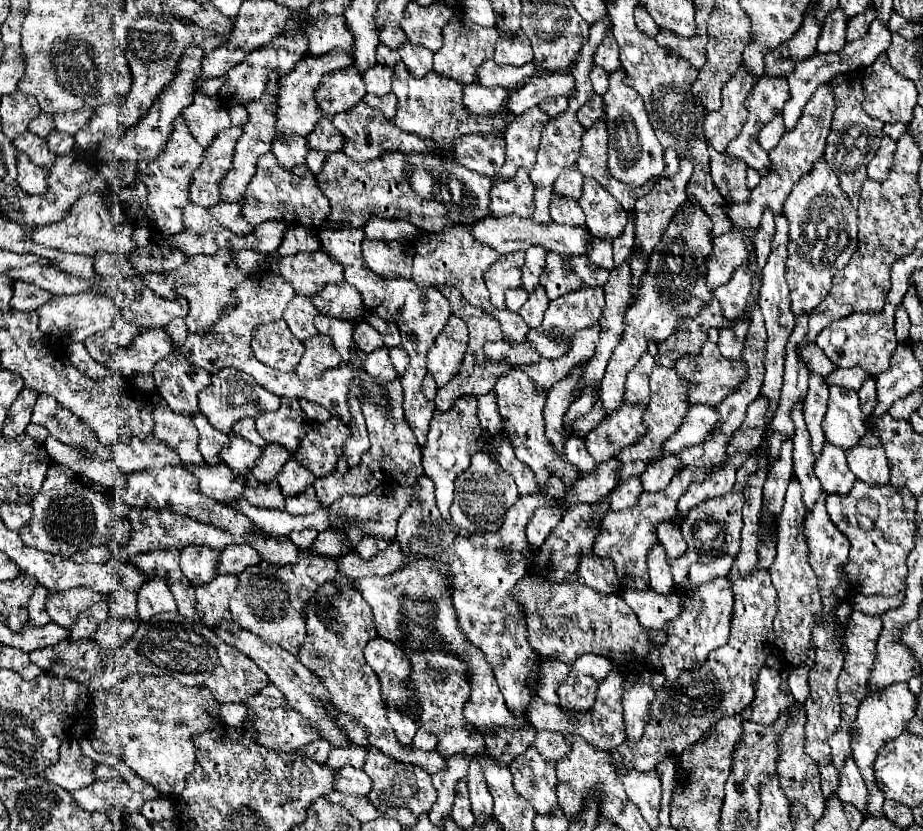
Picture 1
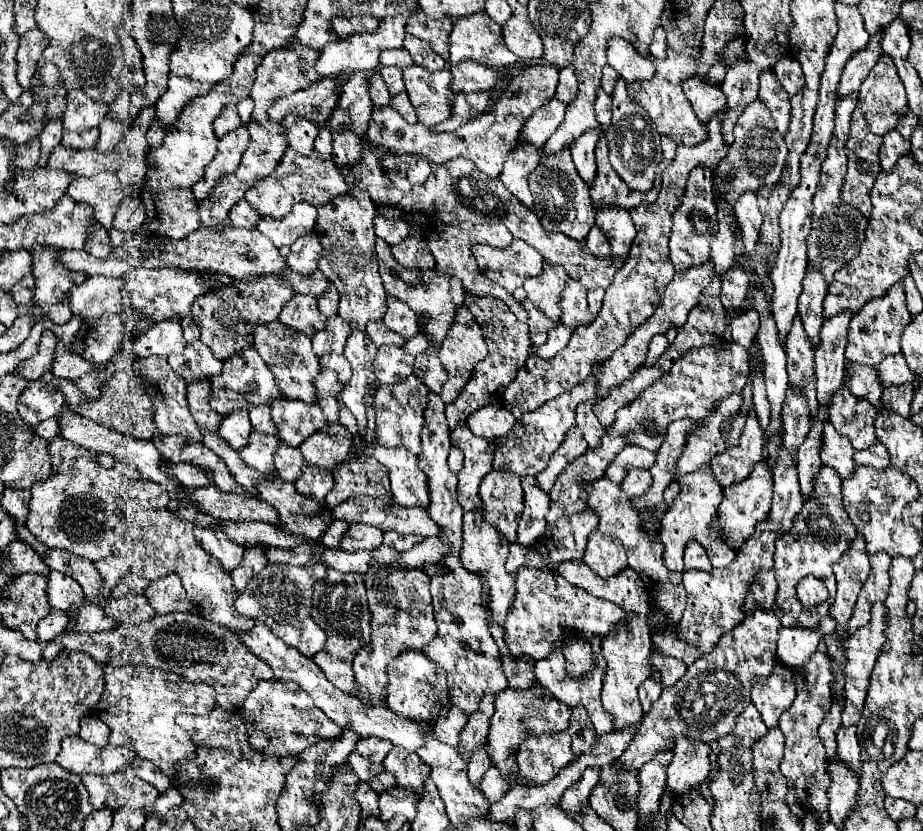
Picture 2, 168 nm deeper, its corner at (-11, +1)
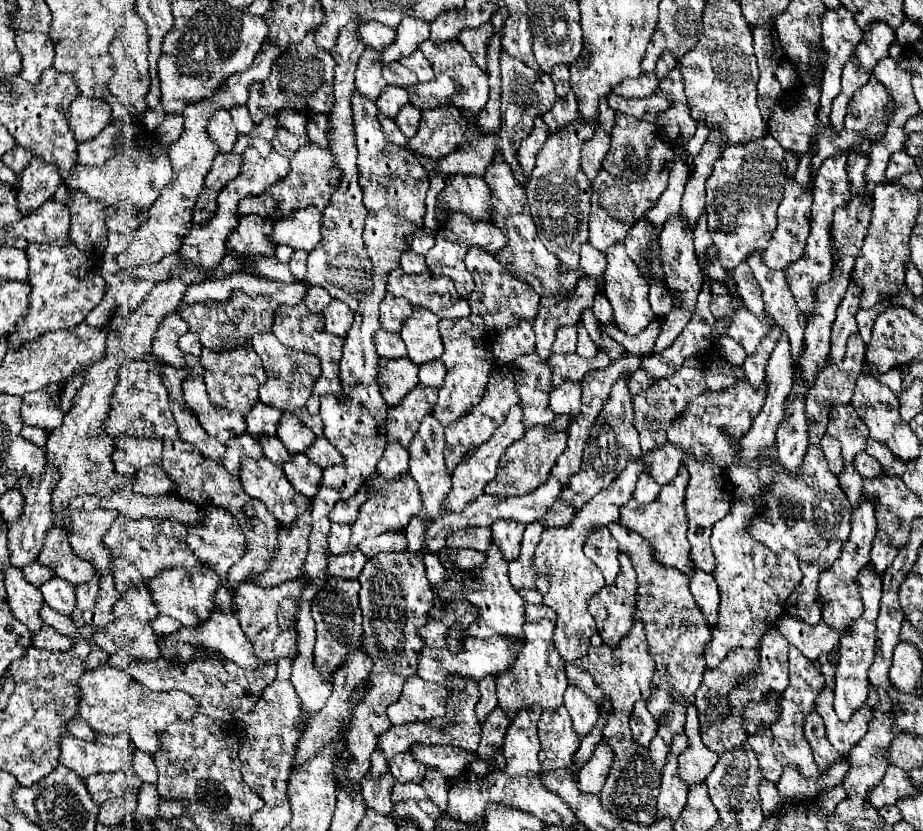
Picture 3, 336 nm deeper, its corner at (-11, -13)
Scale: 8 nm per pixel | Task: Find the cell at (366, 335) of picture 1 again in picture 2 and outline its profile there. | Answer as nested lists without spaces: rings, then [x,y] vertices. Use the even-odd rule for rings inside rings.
[[[371,321],[371,323],[367,325],[367,333],[369,333],[371,341],[373,341],[377,347],[381,347],[381,345],[399,345],[399,347],[401,347],[401,345],[405,343],[405,339],[403,339],[399,333],[393,333],[393,331],[385,329],[383,321]]]

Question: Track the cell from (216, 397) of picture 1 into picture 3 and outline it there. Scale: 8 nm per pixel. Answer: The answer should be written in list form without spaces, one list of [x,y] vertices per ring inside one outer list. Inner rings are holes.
[[[247,343],[241,349],[233,349],[225,353],[203,351],[199,361],[201,367],[205,369],[205,385],[207,385],[209,401],[219,409],[229,409],[229,411],[239,411],[243,415],[249,415],[251,407],[259,401],[257,389],[261,383],[265,383],[265,369],[261,367],[261,359],[253,351],[251,343]]]

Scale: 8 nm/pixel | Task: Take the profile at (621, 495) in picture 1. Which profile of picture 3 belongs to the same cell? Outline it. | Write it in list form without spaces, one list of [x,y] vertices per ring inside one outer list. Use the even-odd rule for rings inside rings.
[[[641,473],[641,475],[639,475],[639,481],[637,481],[637,487],[635,487],[635,491],[633,491],[633,499],[635,499],[637,503],[641,503],[641,505],[651,503],[651,501],[657,497],[659,489],[661,489],[661,487],[659,487],[647,473]]]

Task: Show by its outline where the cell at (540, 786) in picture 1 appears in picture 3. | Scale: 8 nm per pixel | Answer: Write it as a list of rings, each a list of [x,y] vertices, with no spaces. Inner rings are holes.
[[[561,705],[555,713],[543,711],[539,719],[539,739],[541,739],[541,767],[543,771],[567,769],[577,753],[577,735],[573,735],[571,719]]]

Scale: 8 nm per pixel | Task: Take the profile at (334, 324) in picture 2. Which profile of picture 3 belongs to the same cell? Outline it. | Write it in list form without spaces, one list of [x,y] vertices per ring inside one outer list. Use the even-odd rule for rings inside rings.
[[[333,301],[327,307],[327,311],[323,311],[323,317],[325,317],[327,331],[345,339],[345,335],[349,333],[349,327],[353,325],[353,313],[349,311],[349,307],[345,307],[345,303]]]

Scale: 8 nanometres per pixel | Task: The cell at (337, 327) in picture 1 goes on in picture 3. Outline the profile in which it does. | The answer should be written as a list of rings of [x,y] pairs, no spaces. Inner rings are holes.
[[[309,287],[309,295],[305,297],[305,305],[309,307],[309,311],[321,315],[323,309],[331,303],[333,303],[333,297],[327,291],[321,291],[321,287]]]

